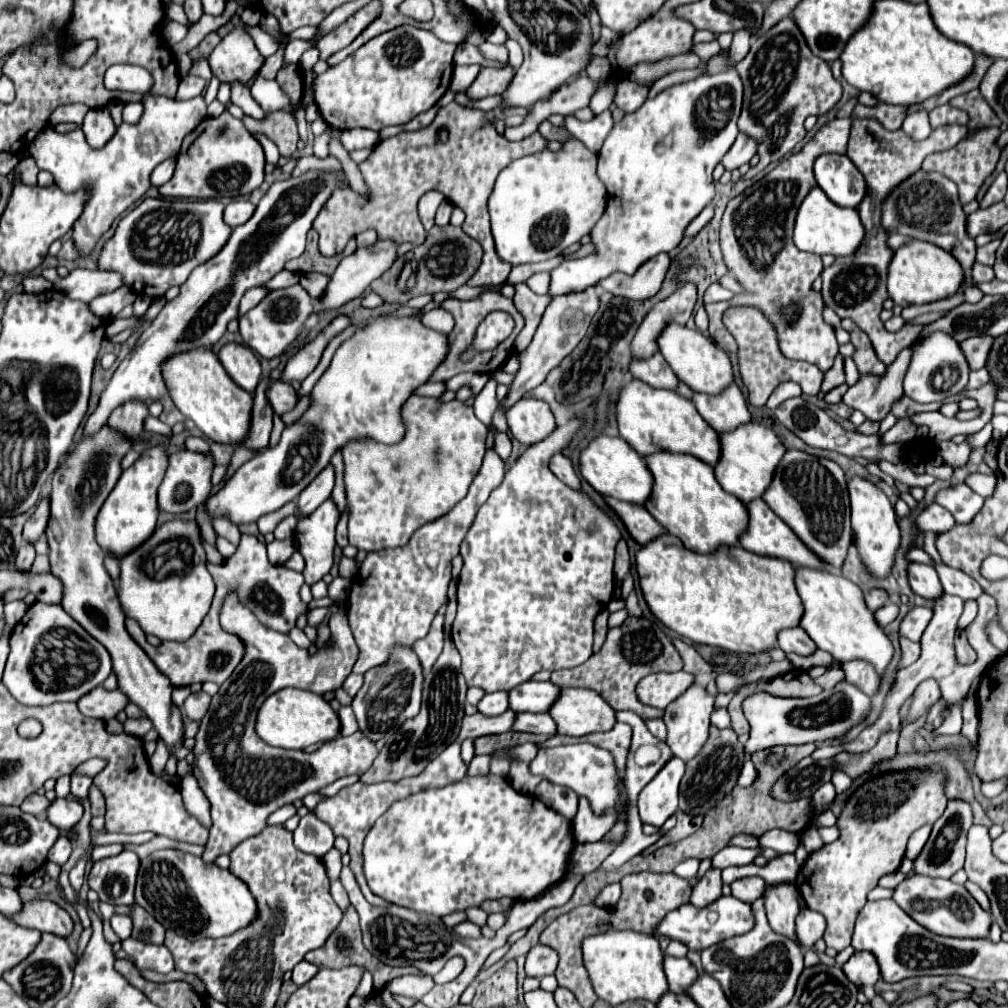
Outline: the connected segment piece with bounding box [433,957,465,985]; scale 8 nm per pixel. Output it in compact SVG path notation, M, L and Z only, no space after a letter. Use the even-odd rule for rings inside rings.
M453 957L453 959L447 961L447 965L445 965L433 979L435 979L435 983L439 983L439 985L441 985L441 983L449 983L449 981L453 981L457 975L461 975L463 967L465 967L463 957Z

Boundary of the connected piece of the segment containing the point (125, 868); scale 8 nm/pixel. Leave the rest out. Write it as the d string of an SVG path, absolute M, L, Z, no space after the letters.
M135 851L95 861L87 877L87 885L97 891L99 901L111 905L133 905L133 889L137 879L139 857Z

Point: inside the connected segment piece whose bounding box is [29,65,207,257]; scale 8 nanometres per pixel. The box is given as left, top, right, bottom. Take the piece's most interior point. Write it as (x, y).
(119, 173)

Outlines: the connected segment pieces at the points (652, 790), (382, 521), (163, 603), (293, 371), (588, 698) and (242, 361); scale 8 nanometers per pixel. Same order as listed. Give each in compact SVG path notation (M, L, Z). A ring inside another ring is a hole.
M673 757L639 795L641 823L661 827L677 811L679 781L685 773L685 761Z
M413 395L403 407L403 419L407 435L401 443L385 447L359 441L343 449L349 545L361 551L407 545L419 527L447 513L467 495L483 463L487 427L467 403Z
M169 521L157 527L141 547L121 559L121 607L147 635L151 633L161 641L189 639L207 615L213 593L215 583L205 567L205 551L197 521Z
M337 317L315 341L307 343L305 347L301 347L295 355L289 357L287 367L283 371L283 381L291 383L291 381L303 381L319 363L325 345L337 335L341 333L345 327L349 327L349 319L347 317Z
M561 687L559 697L549 707L557 733L581 737L595 731L609 731L615 711L595 691L583 687Z
M225 343L219 349L219 361L223 363L225 371L231 375L231 379L245 391L255 391L259 377L261 377L261 365L255 353L241 345L241 343Z

